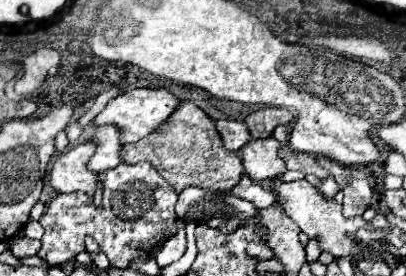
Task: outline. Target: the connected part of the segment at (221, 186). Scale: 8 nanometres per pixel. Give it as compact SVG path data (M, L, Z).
M181 102L181 108L173 112L171 120L161 124L155 132L151 132L151 136L135 144L125 144L123 160L129 164L141 160L151 162L159 174L175 188L175 192L181 192L189 186L203 186L203 190L209 192L225 192L233 188L243 174L243 164L237 152L221 148L215 122L191 102Z

